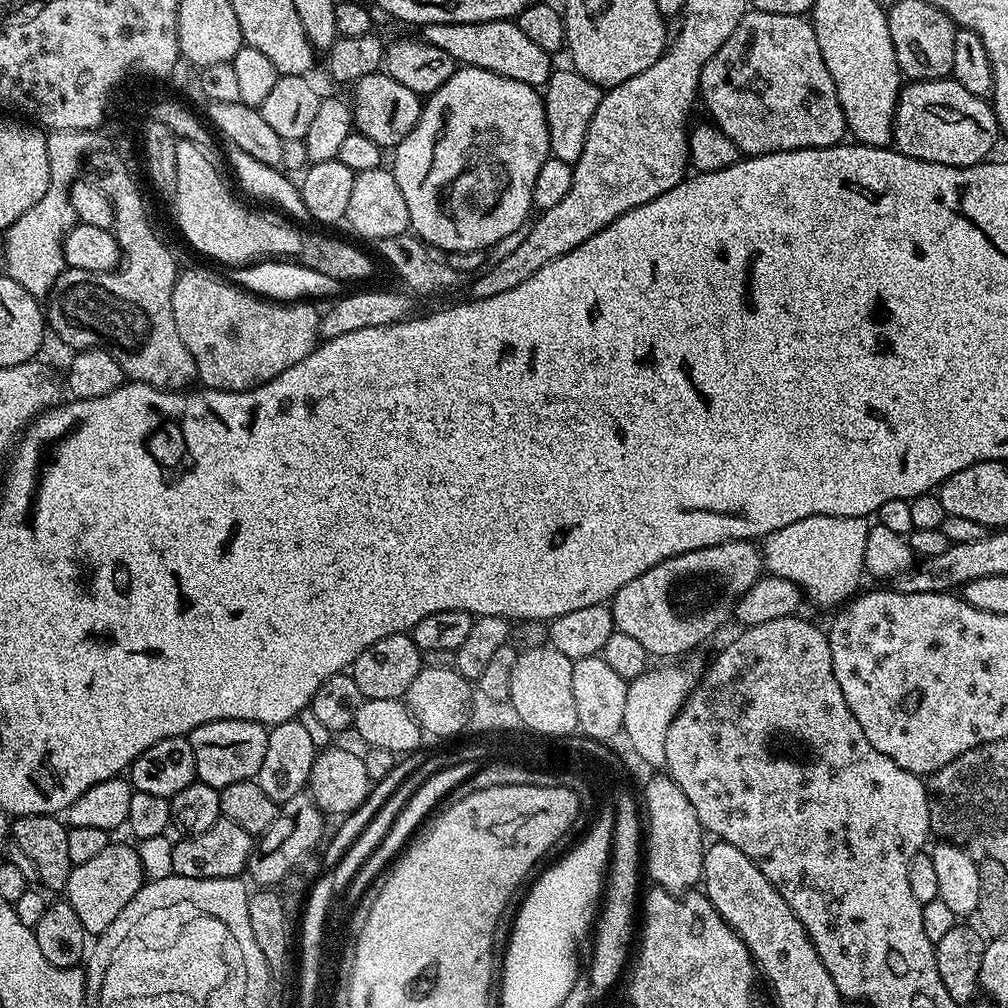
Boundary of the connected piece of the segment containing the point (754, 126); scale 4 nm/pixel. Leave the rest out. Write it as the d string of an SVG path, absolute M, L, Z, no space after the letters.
M749 10L734 34L722 42L718 54L706 62L700 79L699 99L708 107L711 123L734 142L745 157L765 156L771 152L793 152L803 148L832 148L845 139L844 115L838 102L834 78L822 62L818 38L811 19L794 14L770 14Z

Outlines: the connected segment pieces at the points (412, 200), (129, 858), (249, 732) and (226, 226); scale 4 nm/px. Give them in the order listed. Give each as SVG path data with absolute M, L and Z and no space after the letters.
M463 66L457 67L454 74L450 74L450 78L446 78L446 82L442 82L442 86L438 86L438 90L433 92L431 96L423 101L420 109L420 117L414 126L414 130L410 130L410 134L406 134L406 138L402 138L402 142L394 149L396 156L390 163L390 171L394 174L394 178L398 182L398 190L402 190L402 198L406 198L406 210L410 210L410 222L412 223L411 231L415 233L421 240L423 240L430 249L439 250L441 253L447 254L449 252L458 251L482 251L487 250L492 244L503 240L508 234L514 233L514 230L525 227L526 221L529 219L528 212L533 211L532 207L532 191L534 190L534 181L538 179L538 170L542 170L542 162L546 162L550 158L548 147L550 146L550 134L546 126L546 110L544 109L543 95L537 89L530 87L526 82L514 82L514 78L506 78L502 74L494 74L490 70L482 70L481 68L466 68Z
M109 842L106 850L90 862L82 862L73 867L68 887L66 889L66 902L78 914L78 922L82 922L85 933L99 934L112 925L114 918L122 914L126 902L138 894L138 890L146 882L142 858L139 847L128 844Z
M215 720L198 726L186 739L194 750L197 781L222 789L230 782L250 780L258 774L266 754L268 728L256 720Z
M180 140L177 146L176 224L180 232L212 260L221 260L227 266L249 265L249 257L261 255L264 261L280 258L283 251L294 250L292 239L295 225L287 215L276 210L263 212L243 204L228 189L225 178L216 176L204 157L205 149L190 141Z

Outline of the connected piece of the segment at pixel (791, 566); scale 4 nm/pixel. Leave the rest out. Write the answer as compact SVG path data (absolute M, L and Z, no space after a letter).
M811 516L798 522L790 522L790 526L782 526L782 530L774 530L769 536L763 537L763 567L771 575L794 582L799 586L801 593L807 599L809 596L816 604L843 605L849 598L857 595L861 587L860 576L865 575L863 555L869 527L869 521L863 516Z

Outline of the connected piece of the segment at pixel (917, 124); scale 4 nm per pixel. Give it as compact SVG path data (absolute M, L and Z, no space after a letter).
M914 80L901 87L892 123L892 144L897 152L926 162L969 168L993 155L992 147L1000 135L991 103L970 94L957 80Z

